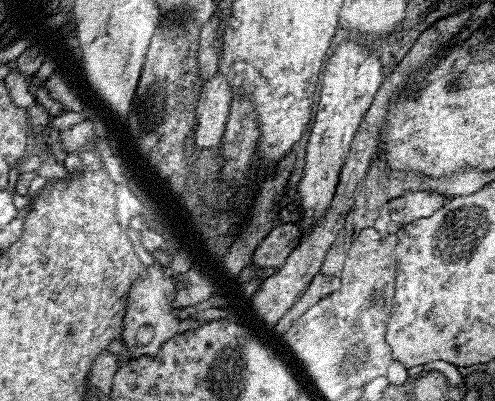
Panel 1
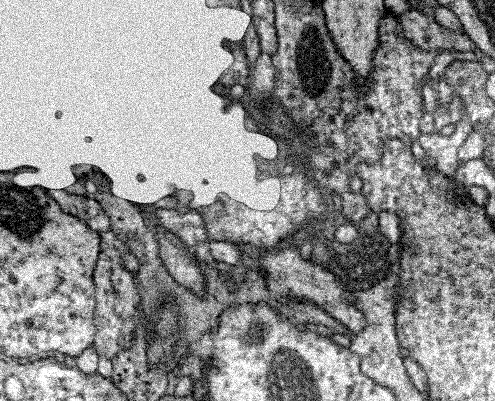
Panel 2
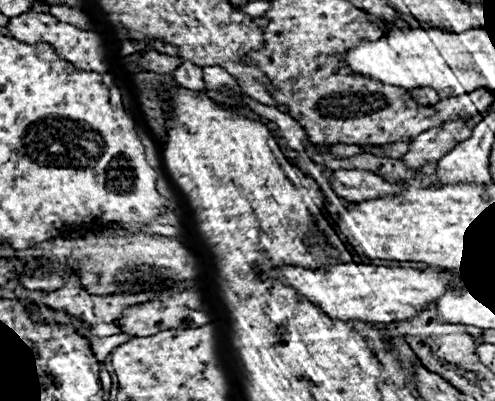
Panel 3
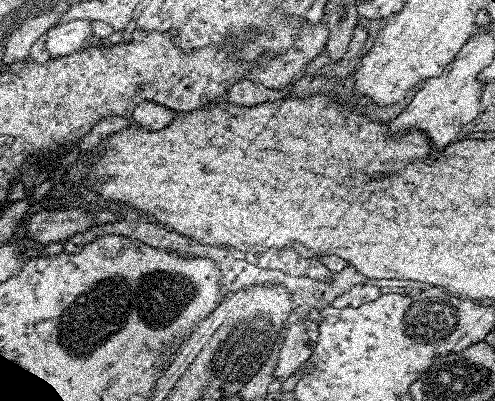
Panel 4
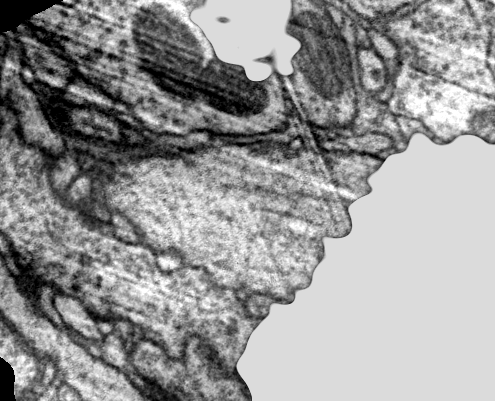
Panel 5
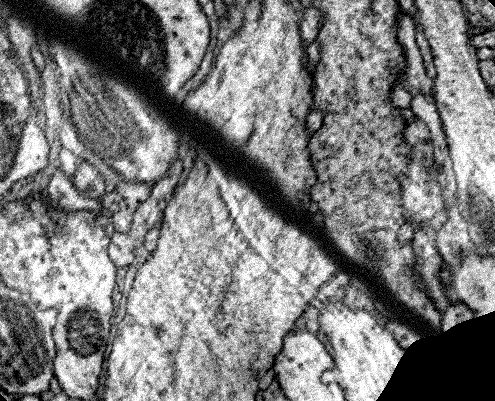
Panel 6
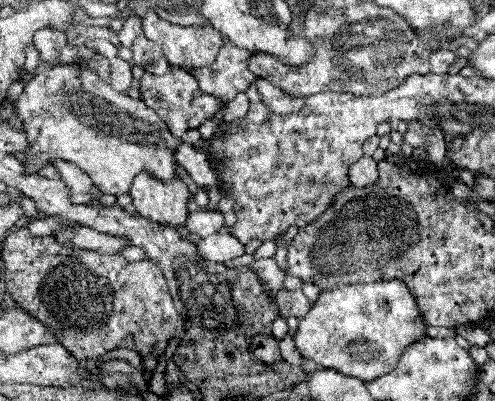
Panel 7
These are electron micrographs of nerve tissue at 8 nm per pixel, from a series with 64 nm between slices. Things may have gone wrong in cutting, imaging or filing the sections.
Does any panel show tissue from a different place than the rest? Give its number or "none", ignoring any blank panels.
7

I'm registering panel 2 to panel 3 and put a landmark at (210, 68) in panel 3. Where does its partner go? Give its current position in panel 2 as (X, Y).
(363, 187)

